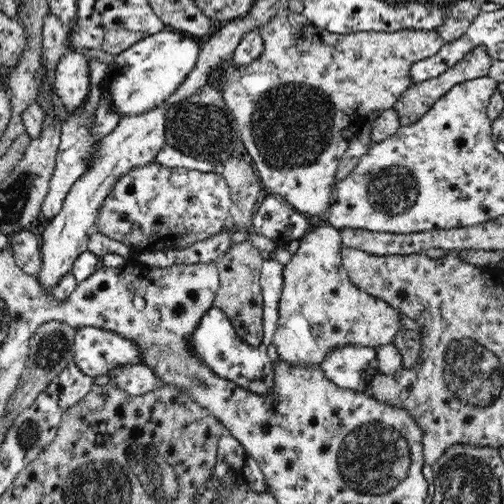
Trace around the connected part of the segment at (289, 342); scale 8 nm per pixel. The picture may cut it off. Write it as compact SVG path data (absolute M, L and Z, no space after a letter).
M327 224L299 238L297 250L283 268L283 291L279 300L278 328L274 346L280 360L300 365L319 365L334 347L354 343L374 347L392 343L405 314L364 292L352 283L342 264L340 229Z

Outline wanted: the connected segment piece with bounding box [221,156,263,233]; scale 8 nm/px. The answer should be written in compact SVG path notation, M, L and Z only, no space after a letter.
M240 156L232 157L230 160L224 162L221 173L226 179L231 192L230 223L242 227L242 230L248 233L250 230L247 226L249 225L251 216L256 212L256 204L258 204L258 198L260 198L260 190L263 188L259 176L256 173L254 165L251 162L246 163L243 159L240 159Z

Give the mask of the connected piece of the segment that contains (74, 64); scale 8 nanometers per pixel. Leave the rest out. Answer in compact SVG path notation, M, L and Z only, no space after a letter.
M65 52L56 64L55 88L72 114L90 89L87 57L84 52Z

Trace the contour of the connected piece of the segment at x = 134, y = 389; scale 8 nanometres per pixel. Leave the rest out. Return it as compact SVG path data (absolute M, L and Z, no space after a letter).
M147 364L116 368L109 377L112 377L111 384L118 385L132 396L144 396L164 385L162 377Z

